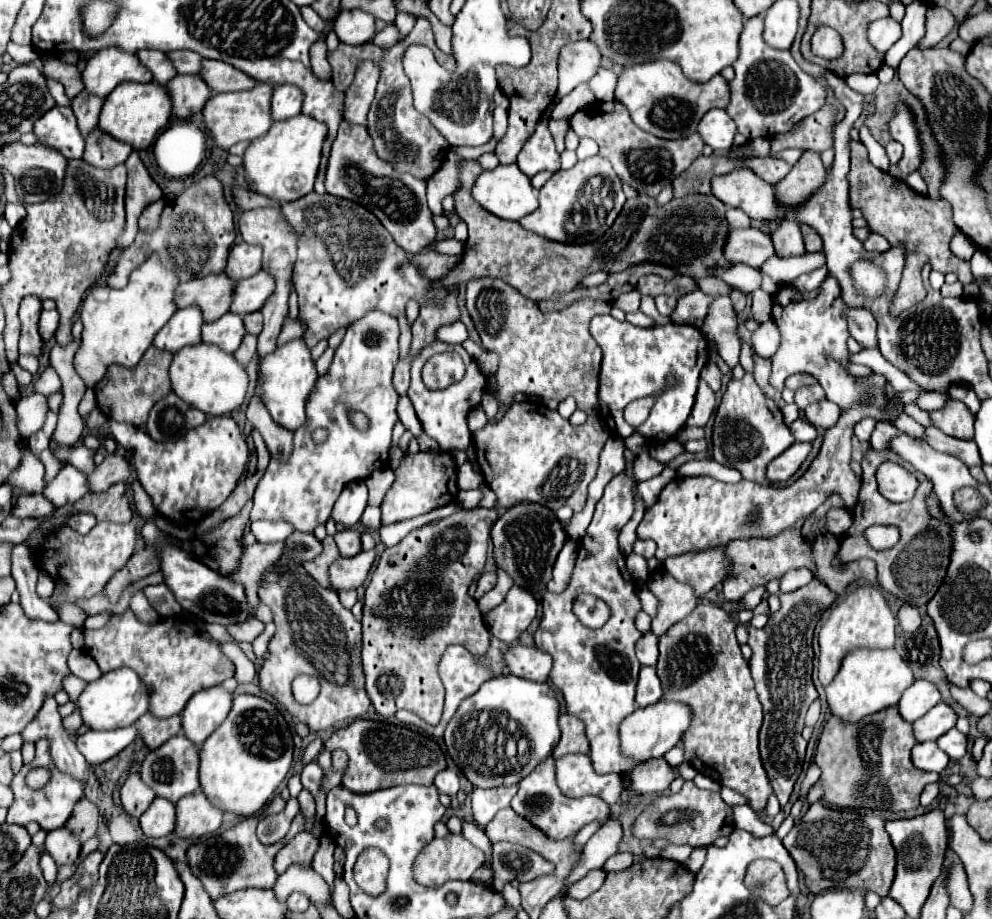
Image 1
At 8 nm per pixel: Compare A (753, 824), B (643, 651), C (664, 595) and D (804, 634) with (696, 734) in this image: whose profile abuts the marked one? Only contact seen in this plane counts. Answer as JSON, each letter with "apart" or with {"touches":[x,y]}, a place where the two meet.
{"A":{"touches":[752,807]},"B":{"touches":[658,651]},"C":{"touches":[680,619]},"D":{"touches":[760,727]}}

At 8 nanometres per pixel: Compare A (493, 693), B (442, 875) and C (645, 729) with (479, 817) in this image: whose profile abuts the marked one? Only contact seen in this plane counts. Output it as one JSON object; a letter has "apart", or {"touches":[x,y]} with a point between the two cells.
{"A":{"touches":[495,787]},"B":"apart","C":"apart"}

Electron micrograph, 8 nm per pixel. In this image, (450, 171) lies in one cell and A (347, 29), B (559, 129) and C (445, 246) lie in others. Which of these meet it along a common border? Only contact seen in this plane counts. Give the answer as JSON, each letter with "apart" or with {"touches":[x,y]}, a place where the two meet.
{"A":"apart","B":"apart","C":"apart"}

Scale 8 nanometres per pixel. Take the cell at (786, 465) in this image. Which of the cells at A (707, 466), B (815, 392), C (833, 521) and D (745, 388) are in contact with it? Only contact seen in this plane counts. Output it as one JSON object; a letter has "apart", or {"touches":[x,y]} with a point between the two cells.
{"A":"apart","B":"apart","C":"apart","D":{"touches":[778,455]}}

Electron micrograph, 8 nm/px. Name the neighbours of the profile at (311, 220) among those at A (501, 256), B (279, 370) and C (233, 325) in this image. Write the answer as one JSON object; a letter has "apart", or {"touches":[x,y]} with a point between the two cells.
{"A":{"touches":[443,285]},"B":{"touches":[305,343]},"C":"apart"}

